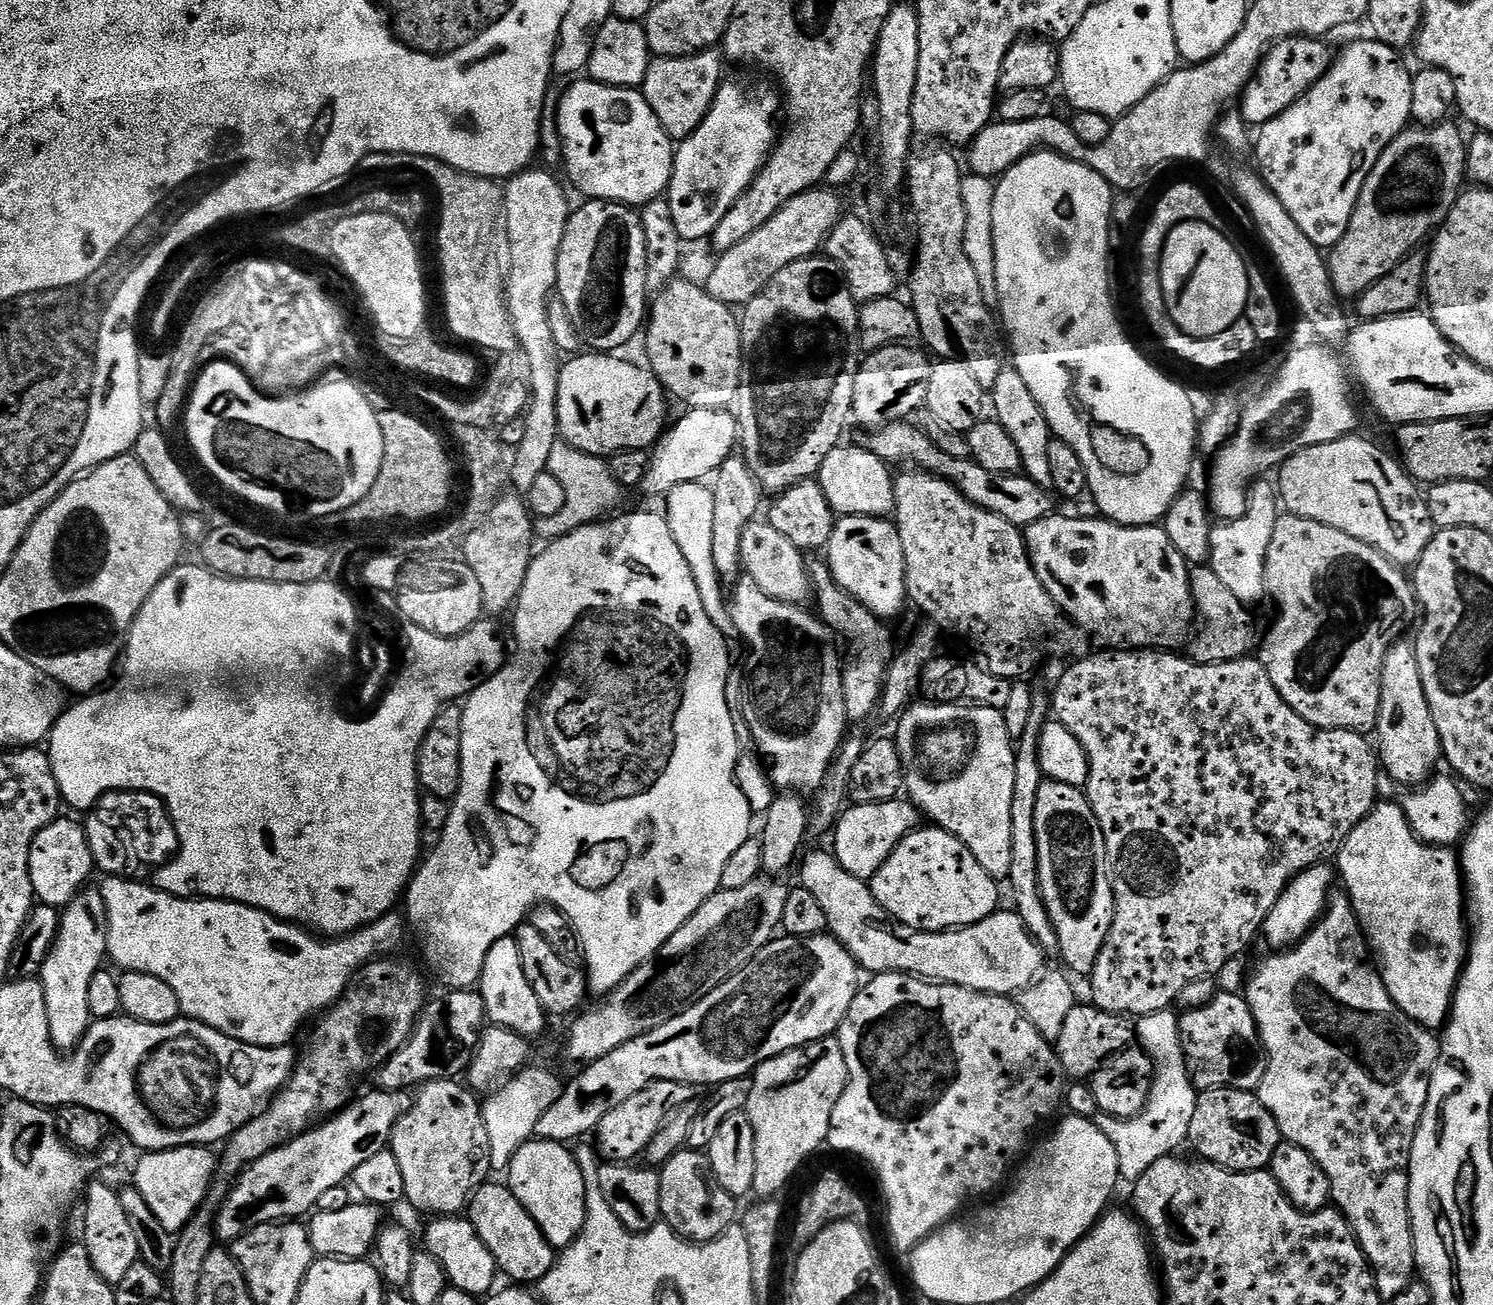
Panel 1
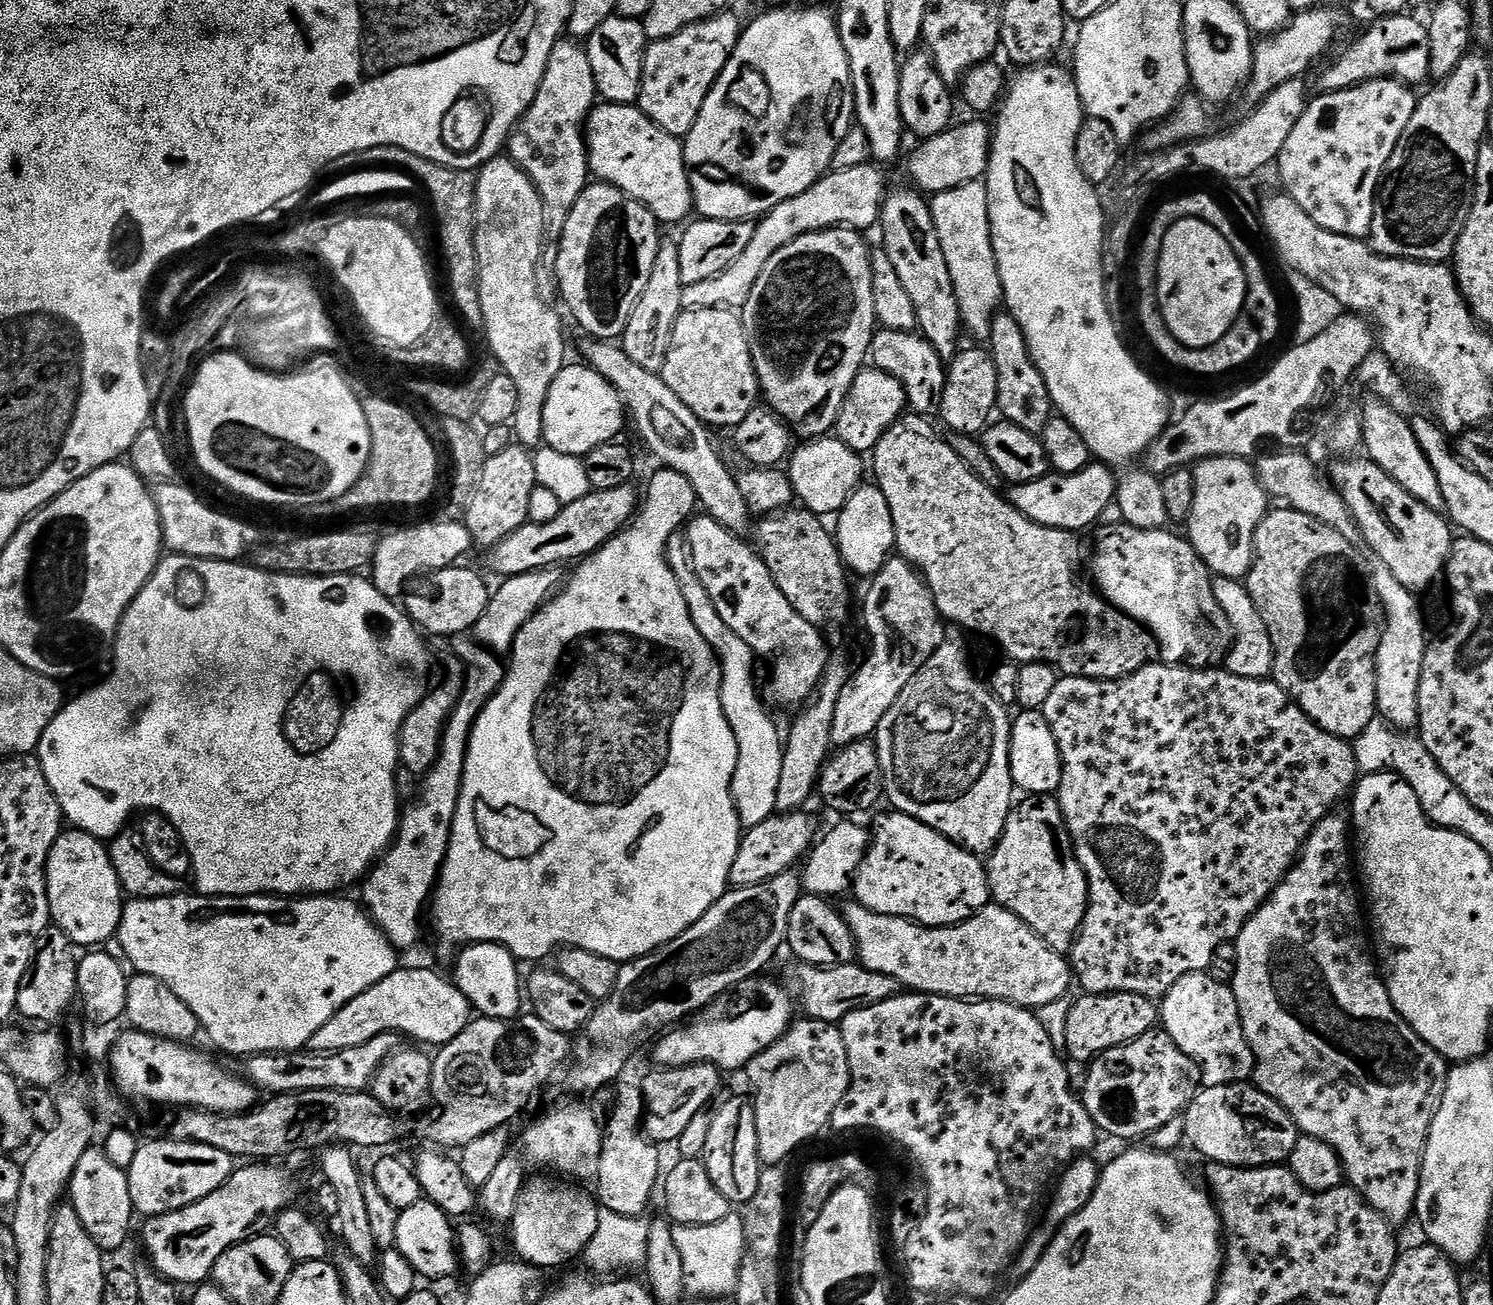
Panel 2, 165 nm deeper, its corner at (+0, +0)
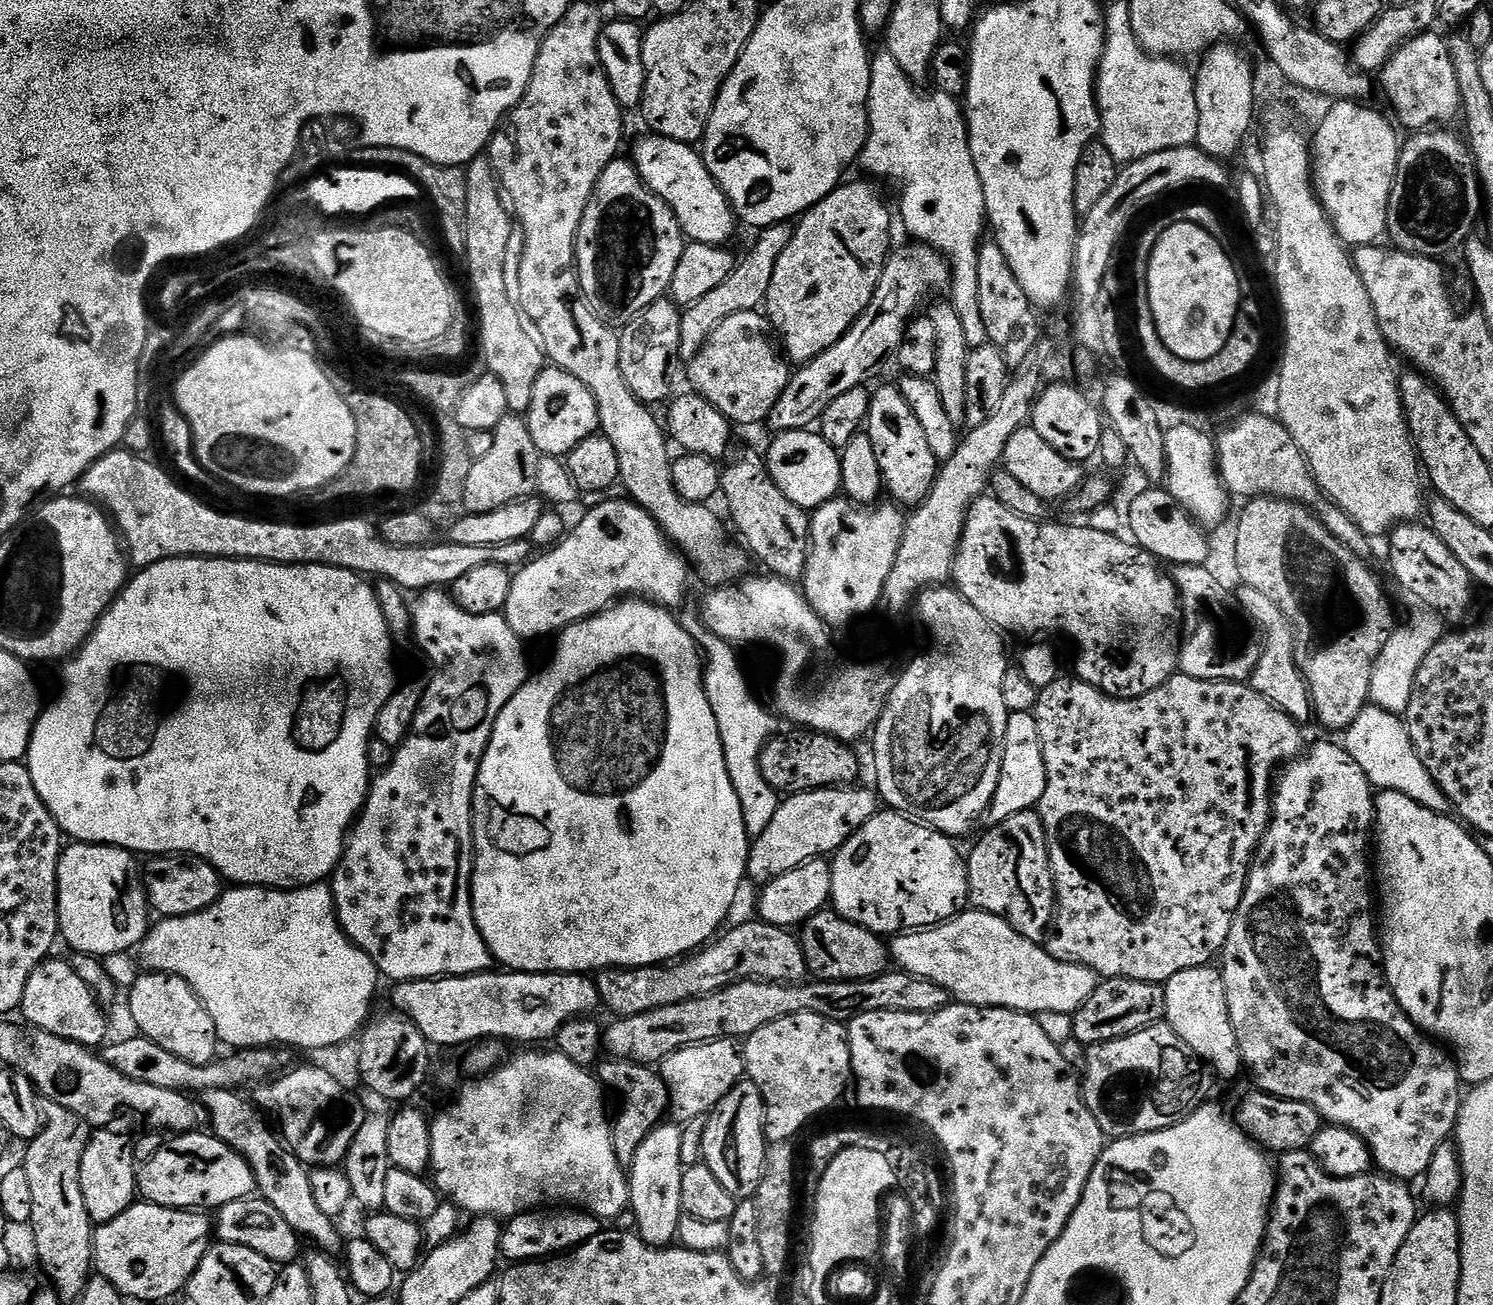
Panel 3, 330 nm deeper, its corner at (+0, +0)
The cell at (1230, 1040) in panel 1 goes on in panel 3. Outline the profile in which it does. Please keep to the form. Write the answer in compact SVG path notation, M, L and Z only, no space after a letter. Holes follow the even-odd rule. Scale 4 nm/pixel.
M1212 966L1191 968L1174 974L1168 983L1163 985L1166 994L1164 1020L1190 1050L1199 1056L1205 1065L1208 1064L1224 1080L1232 1080L1242 1072L1242 1057L1234 1026L1230 1022L1230 1010L1226 1002L1226 986L1223 975Z

